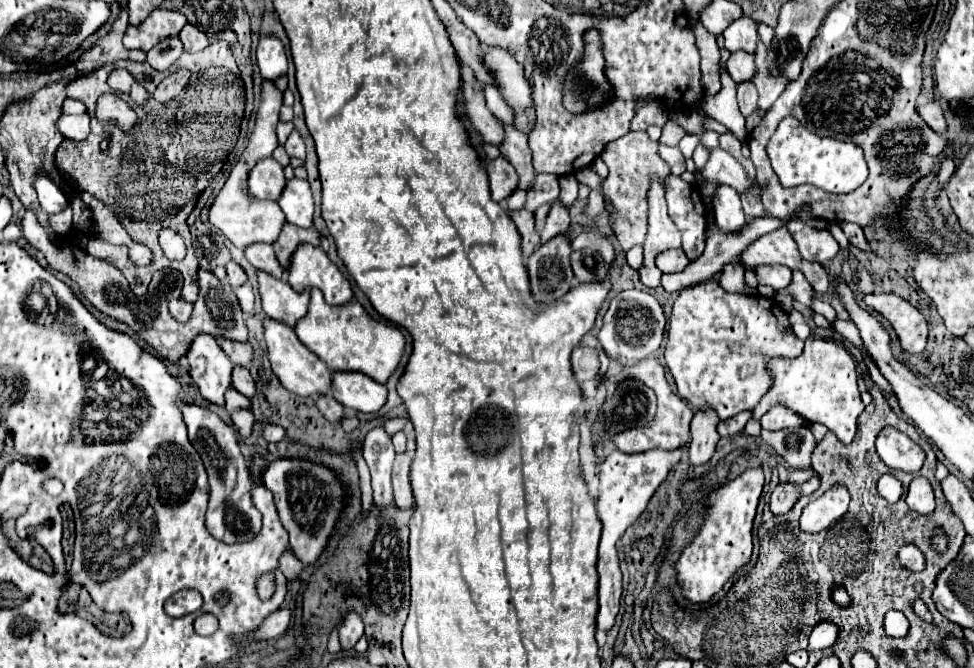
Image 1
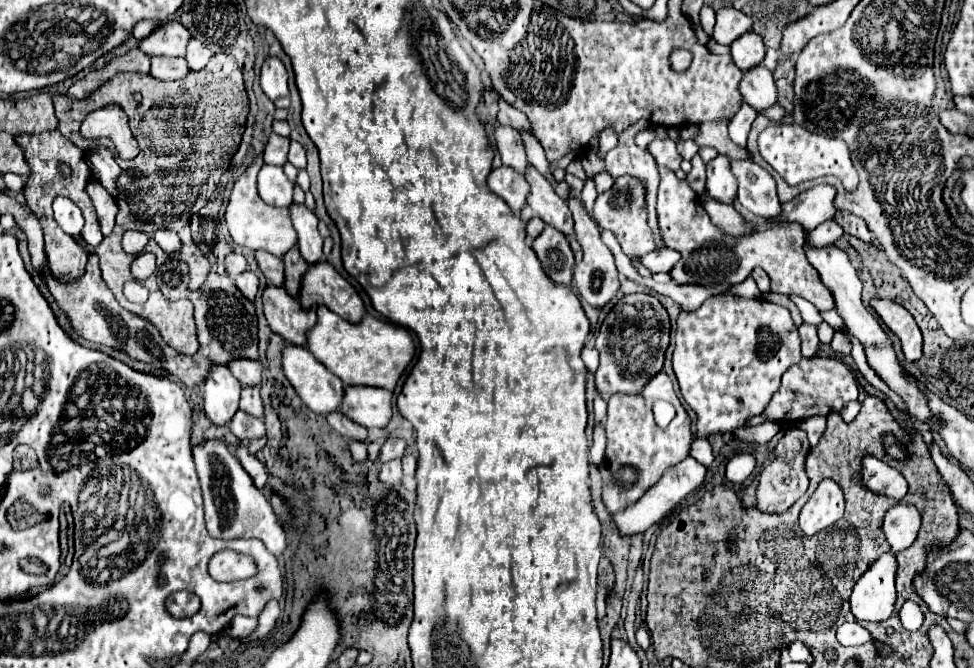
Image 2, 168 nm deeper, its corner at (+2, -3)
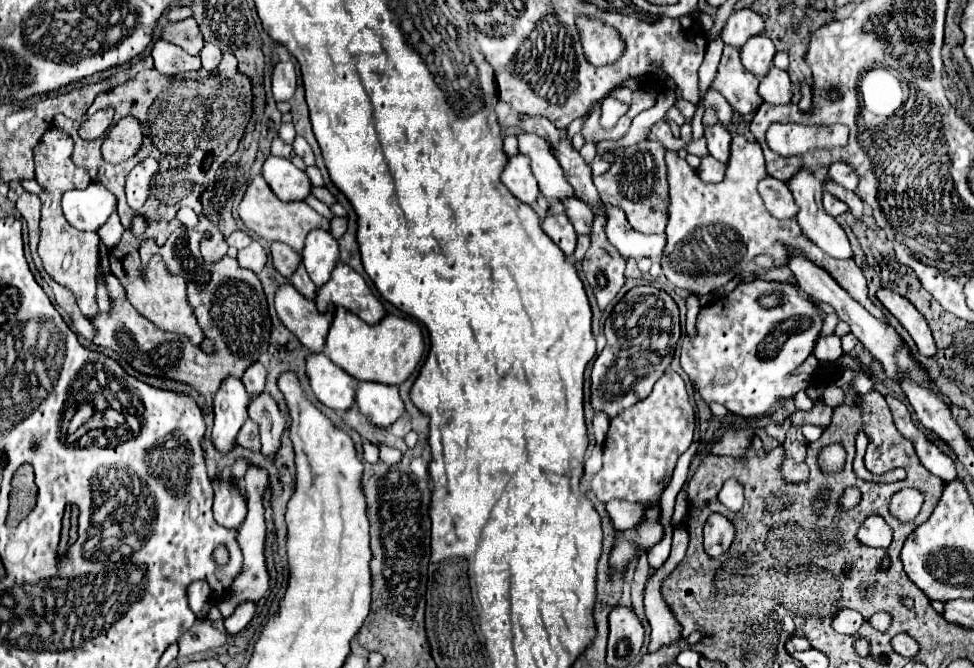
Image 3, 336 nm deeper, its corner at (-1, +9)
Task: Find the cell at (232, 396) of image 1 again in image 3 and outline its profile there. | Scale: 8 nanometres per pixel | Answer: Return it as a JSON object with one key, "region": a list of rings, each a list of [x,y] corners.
{"region":[[[251,418],[245,420],[245,424],[241,426],[239,434],[237,434],[237,444],[249,448],[249,450],[259,450],[261,442],[259,442],[259,424],[255,424]]]}

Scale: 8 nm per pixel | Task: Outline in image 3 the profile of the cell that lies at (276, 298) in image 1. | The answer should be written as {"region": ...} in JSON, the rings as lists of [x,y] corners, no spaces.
{"region":[[[281,284],[275,292],[275,310],[283,326],[289,328],[309,352],[321,352],[325,348],[333,308],[321,314],[313,300],[299,294],[291,284]]]}

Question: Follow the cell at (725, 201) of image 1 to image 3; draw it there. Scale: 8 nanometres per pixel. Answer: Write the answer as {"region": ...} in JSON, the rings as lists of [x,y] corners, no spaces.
{"region":[[[717,122],[713,128],[705,130],[705,138],[707,138],[709,154],[717,158],[719,162],[727,164],[729,162],[729,142],[731,142],[731,134],[727,132],[727,128]]]}

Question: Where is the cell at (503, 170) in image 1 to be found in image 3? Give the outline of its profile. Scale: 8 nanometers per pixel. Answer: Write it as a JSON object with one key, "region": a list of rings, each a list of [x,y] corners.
{"region":[[[515,154],[509,156],[505,170],[501,172],[501,182],[509,188],[509,192],[519,198],[525,204],[533,204],[537,200],[539,194],[539,186],[535,176],[531,174],[529,168],[529,158],[525,158],[523,154]]]}

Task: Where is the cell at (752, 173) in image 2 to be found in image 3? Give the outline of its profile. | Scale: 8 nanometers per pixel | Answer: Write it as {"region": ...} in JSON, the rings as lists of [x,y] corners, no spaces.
{"region":[[[765,176],[759,184],[757,190],[761,192],[761,198],[767,206],[767,210],[775,216],[775,218],[795,218],[797,214],[797,204],[793,202],[793,196],[787,188],[785,182],[773,178],[773,176]]]}

